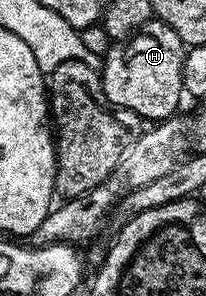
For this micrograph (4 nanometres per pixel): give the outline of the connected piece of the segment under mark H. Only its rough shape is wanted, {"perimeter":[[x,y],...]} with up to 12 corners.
{"perimeter":[[162,20],[110,43],[103,94],[142,121],[170,119],[187,46]]}

